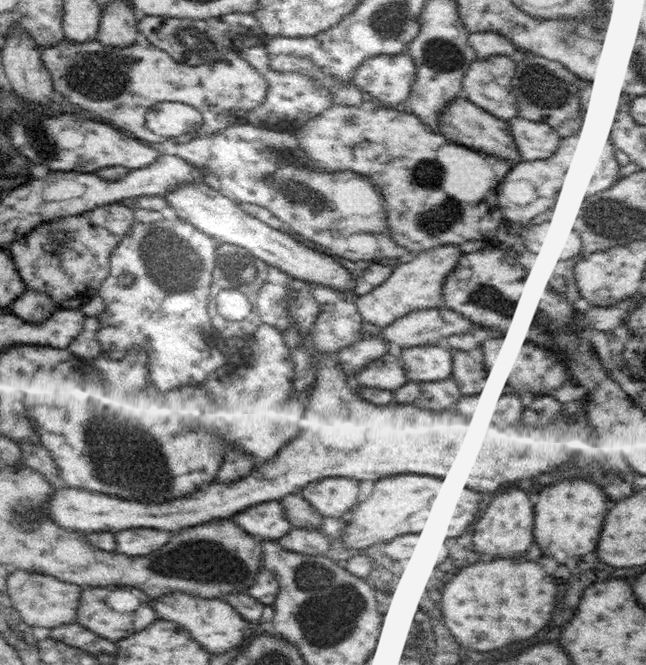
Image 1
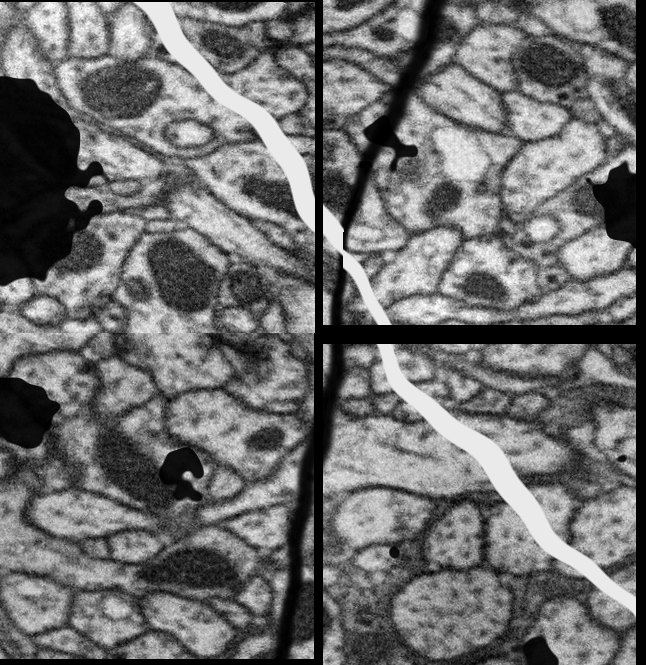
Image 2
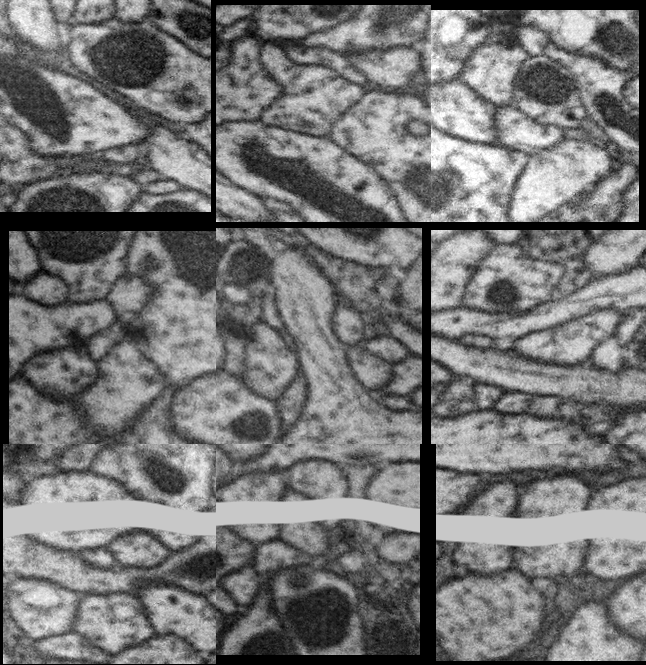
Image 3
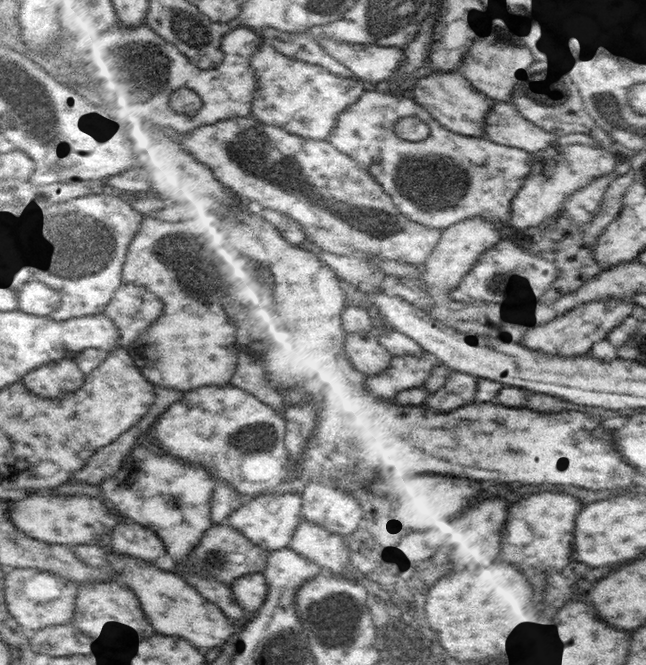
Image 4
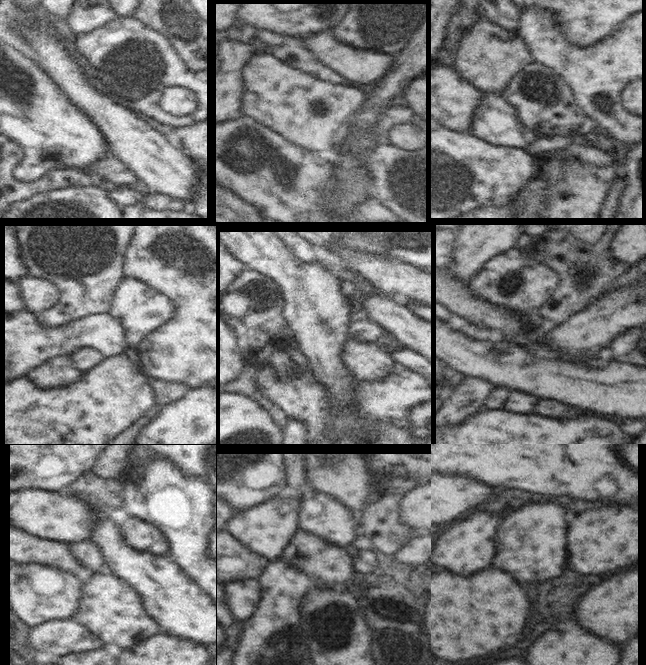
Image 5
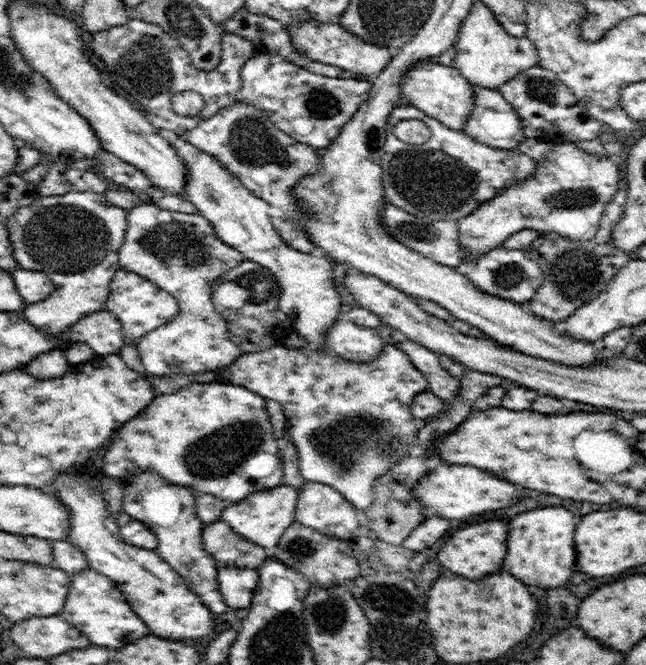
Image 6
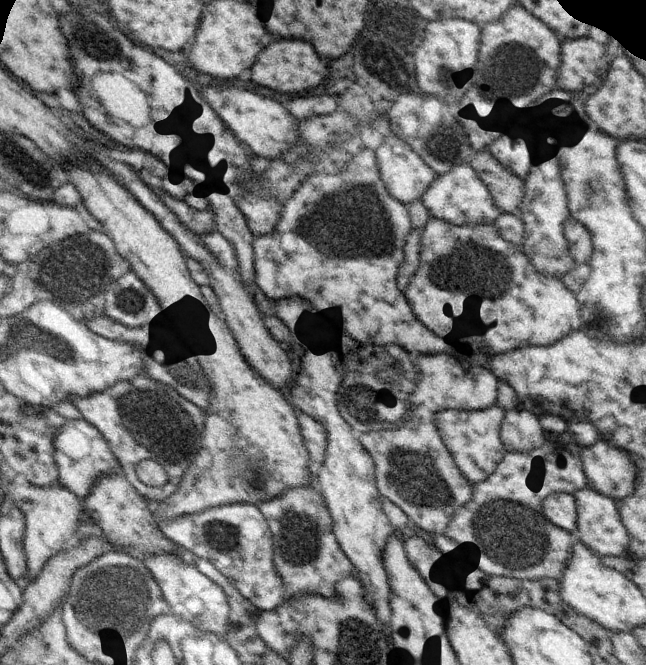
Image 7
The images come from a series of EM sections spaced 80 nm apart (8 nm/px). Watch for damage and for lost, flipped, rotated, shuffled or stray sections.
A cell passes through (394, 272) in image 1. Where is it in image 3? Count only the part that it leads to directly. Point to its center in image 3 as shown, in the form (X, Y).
(442, 283)

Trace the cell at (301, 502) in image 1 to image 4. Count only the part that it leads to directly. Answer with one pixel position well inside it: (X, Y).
(329, 550)

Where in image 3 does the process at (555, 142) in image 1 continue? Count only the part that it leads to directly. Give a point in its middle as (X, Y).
(516, 131)

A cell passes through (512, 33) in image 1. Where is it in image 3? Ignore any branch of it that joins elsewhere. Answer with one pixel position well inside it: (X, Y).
(601, 21)

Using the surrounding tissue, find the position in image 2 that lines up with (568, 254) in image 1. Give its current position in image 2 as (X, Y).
(550, 239)

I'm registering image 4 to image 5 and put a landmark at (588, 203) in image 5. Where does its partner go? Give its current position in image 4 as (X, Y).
(589, 202)

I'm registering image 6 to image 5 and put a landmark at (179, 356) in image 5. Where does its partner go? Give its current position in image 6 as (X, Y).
(175, 352)

